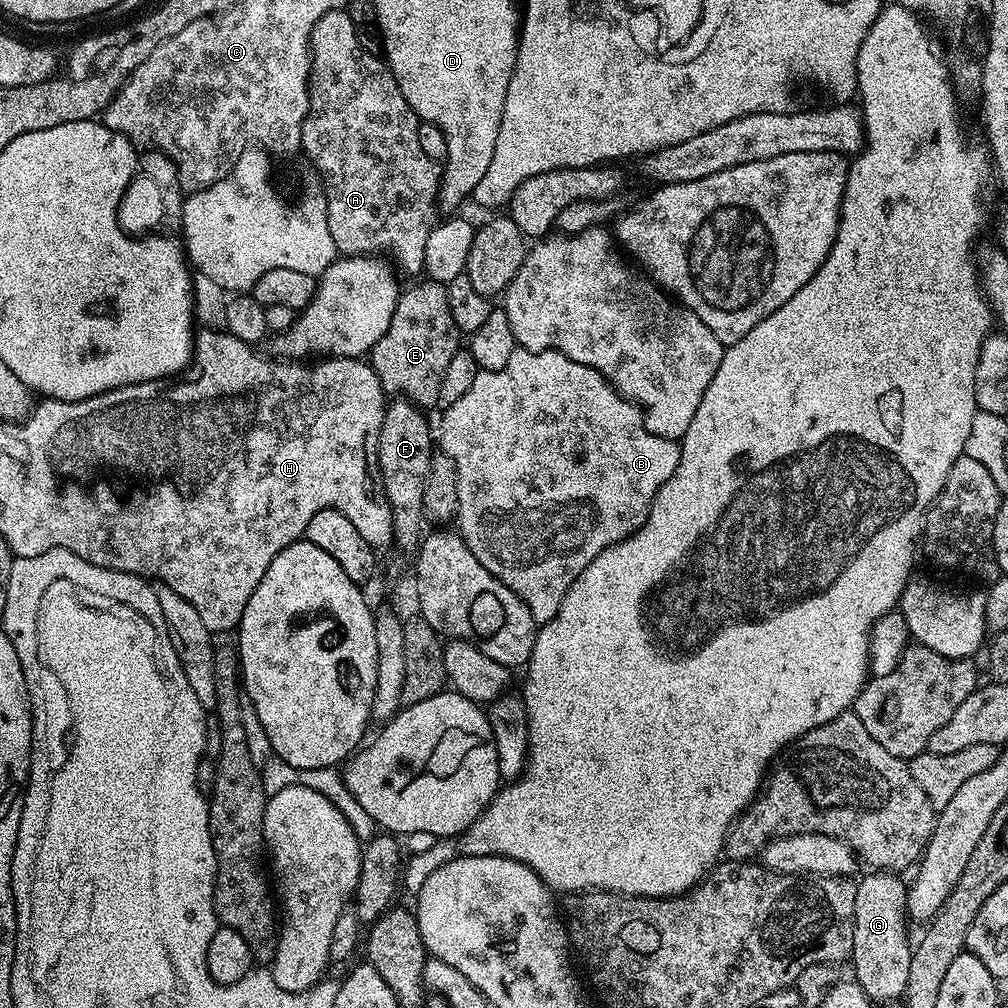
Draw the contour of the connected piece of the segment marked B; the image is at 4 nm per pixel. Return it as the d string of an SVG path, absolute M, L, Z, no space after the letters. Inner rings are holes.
M516 347L514 354L510 354L510 359L506 361L506 366L502 366L502 370L497 372L479 371L474 378L474 382L470 385L470 390L467 390L466 394L458 399L458 402L449 408L443 409L442 416L444 417L440 420L440 428L438 424L438 448L439 451L450 454L450 458L454 458L454 470L458 474L458 531L460 536L466 542L470 554L474 554L474 558L478 558L478 562L482 562L482 566L486 566L486 570L490 570L490 574L494 578L498 578L498 582L502 582L510 590L514 590L514 594L518 594L518 598L522 598L526 602L526 606L530 610L530 614L536 619L537 625L550 622L550 618L554 618L554 614L558 614L558 606L562 606L562 598L566 598L566 594L572 583L578 578L578 574L582 574L582 570L586 570L586 566L590 566L590 562L594 562L594 558L598 558L598 554L602 554L602 550L606 550L612 544L622 542L627 536L633 536L644 525L658 490L672 477L680 461L679 443L674 440L660 438L658 434L650 434L650 430L646 430L644 414L639 404L633 404L621 392L617 392L616 387L611 382L602 374L598 374L598 370L594 370L590 366L582 366L582 362L574 362L569 356L561 352L531 352L525 348Z

